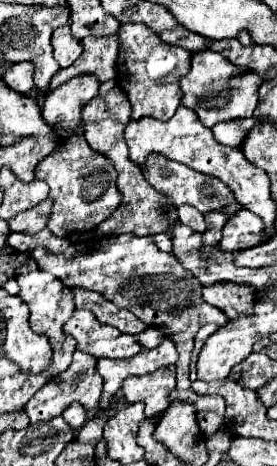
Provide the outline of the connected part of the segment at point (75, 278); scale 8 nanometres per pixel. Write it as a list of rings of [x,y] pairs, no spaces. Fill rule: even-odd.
[[[131,234],[103,236],[97,241],[91,239],[86,242],[85,240],[74,242],[62,254],[51,255],[49,251],[37,247],[31,255],[37,261],[37,265],[41,265],[41,269],[49,267],[48,271],[63,281],[67,287],[87,287],[105,293],[109,301],[113,301],[117,307],[133,311],[135,317],[141,319],[143,323],[165,325],[167,331],[173,335],[171,339],[179,351],[179,359],[175,363],[177,389],[191,387],[189,359],[193,351],[193,337],[199,331],[199,327],[207,323],[217,323],[217,325],[227,323],[227,315],[221,309],[209,307],[203,301],[201,285],[195,285],[197,281],[193,277],[175,279],[177,257],[173,253],[157,249],[152,236],[138,237]],[[90,264],[100,265],[90,267]]]

